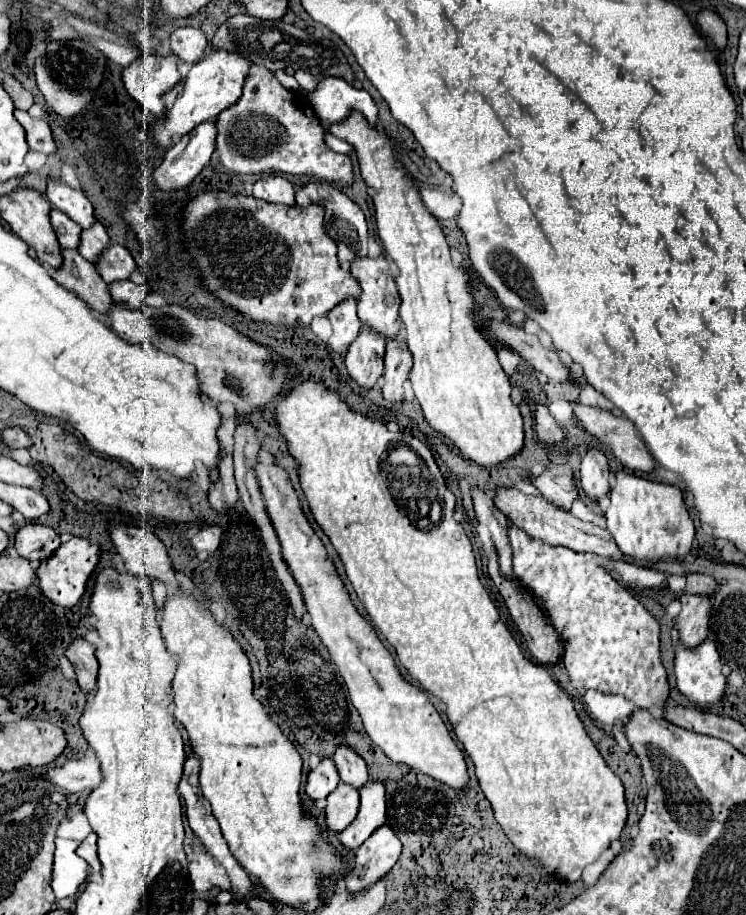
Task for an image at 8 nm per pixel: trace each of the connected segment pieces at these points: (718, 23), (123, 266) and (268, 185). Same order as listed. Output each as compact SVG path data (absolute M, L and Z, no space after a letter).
M708 9L700 11L696 19L698 19L698 25L700 25L702 33L704 33L720 51L724 51L724 49L726 49L726 41L728 41L728 33L726 33L726 23L724 23L724 19L722 19L718 13L708 11Z
M110 243L104 255L100 255L100 259L94 263L94 267L106 283L128 279L130 273L136 271L136 263L130 251L118 243Z
M268 175L254 183L254 197L268 201L268 203L280 203L280 205L294 205L294 187L288 179L282 175Z

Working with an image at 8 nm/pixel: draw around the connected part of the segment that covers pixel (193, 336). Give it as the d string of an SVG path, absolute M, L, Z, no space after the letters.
M164 305L158 309L146 307L146 311L128 309L118 311L116 317L116 331L122 337L134 337L134 343L150 343L156 349L194 365L200 391L218 403L232 403L238 415L248 415L262 409L282 391L286 383L282 377L270 377L266 347L216 319L198 319L192 311L180 305Z

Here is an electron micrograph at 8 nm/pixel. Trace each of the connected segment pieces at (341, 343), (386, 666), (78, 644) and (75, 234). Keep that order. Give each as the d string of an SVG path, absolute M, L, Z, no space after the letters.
M344 299L342 303L338 303L338 307L334 307L328 315L330 323L332 323L332 337L330 337L330 347L334 351L344 353L348 349L348 345L358 337L358 331L362 327L358 315L356 315L356 299Z
M276 461L272 465L256 463L254 473L264 495L268 517L276 529L282 557L304 595L312 627L328 647L332 661L338 665L350 699L364 721L366 733L394 763L404 763L454 789L464 789L468 783L464 753L456 747L430 699L400 675L374 627L368 625L352 605L332 559L302 511L298 493L292 487L286 469Z
M76 637L70 641L70 647L66 649L66 657L74 665L78 685L86 693L92 693L98 677L98 659L94 655L94 647L86 639Z
M52 209L50 211L50 223L56 231L56 237L58 237L58 243L66 249L76 249L78 243L80 243L80 231L82 227L72 221L66 213L58 211L58 209Z

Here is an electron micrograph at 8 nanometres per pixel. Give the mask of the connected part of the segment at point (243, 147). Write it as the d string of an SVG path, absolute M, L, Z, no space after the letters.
M254 65L244 83L240 101L218 115L216 151L220 163L236 173L288 173L350 185L354 171L348 155L334 153L324 143L324 133L310 99L302 89L290 91L278 83L272 71Z

